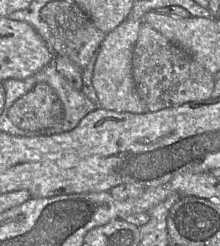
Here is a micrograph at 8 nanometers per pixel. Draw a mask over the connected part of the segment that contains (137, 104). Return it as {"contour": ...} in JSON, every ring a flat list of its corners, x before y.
{"contour":[[127,18,114,30,105,35,103,42,98,48,93,68,92,84,97,93,101,108,134,114,148,112,146,103,137,93,132,76,133,51,142,22]]}

